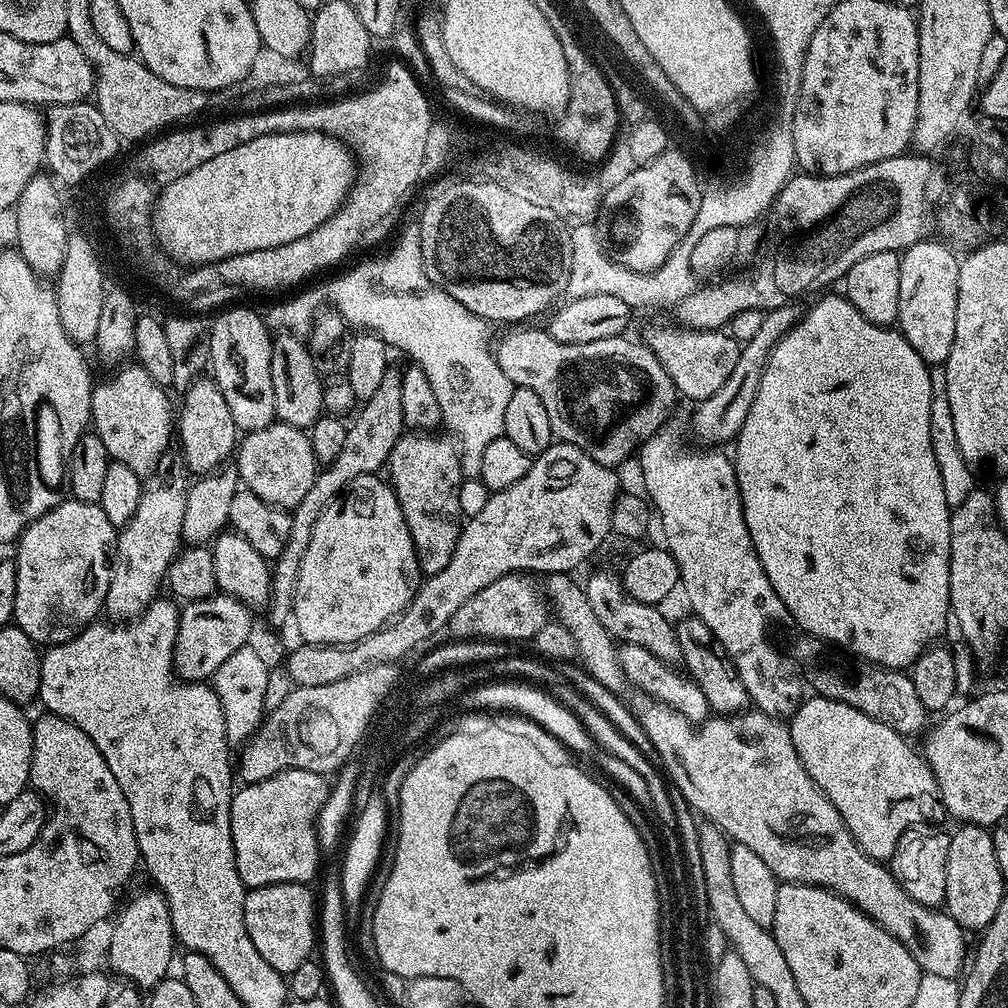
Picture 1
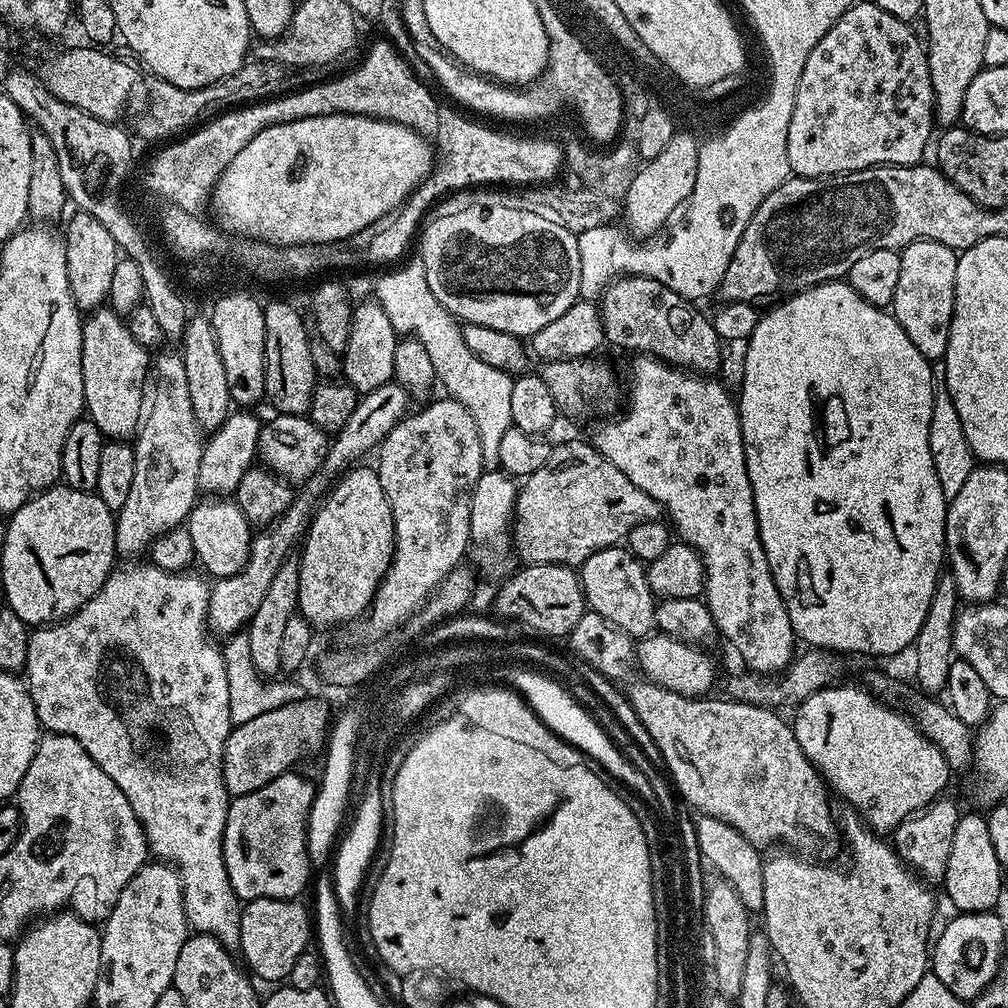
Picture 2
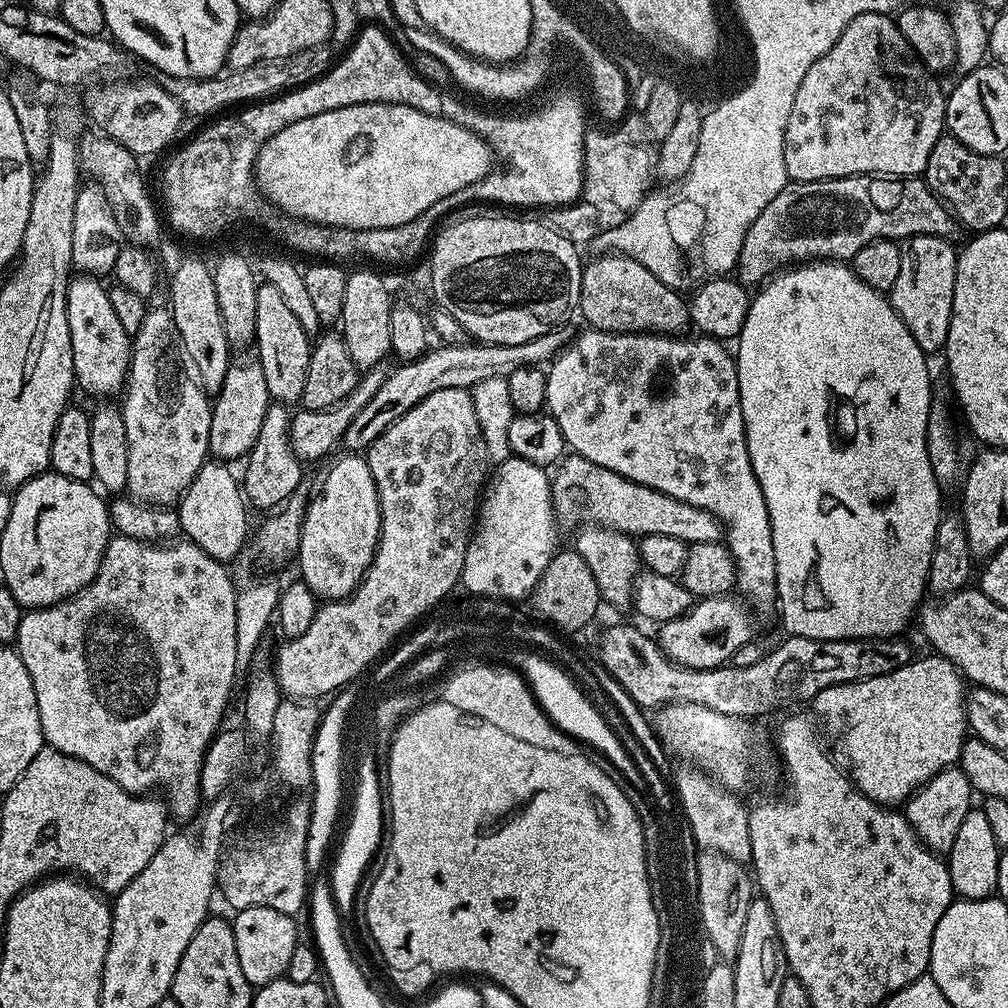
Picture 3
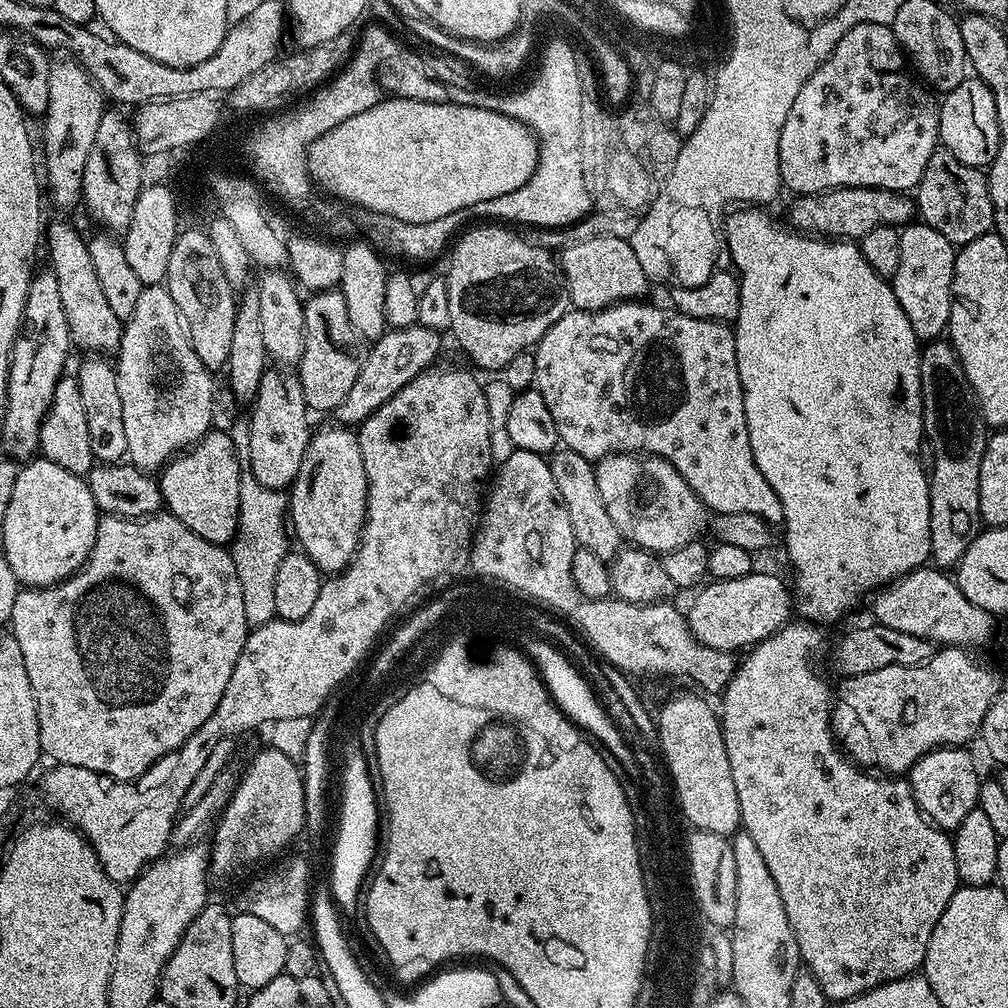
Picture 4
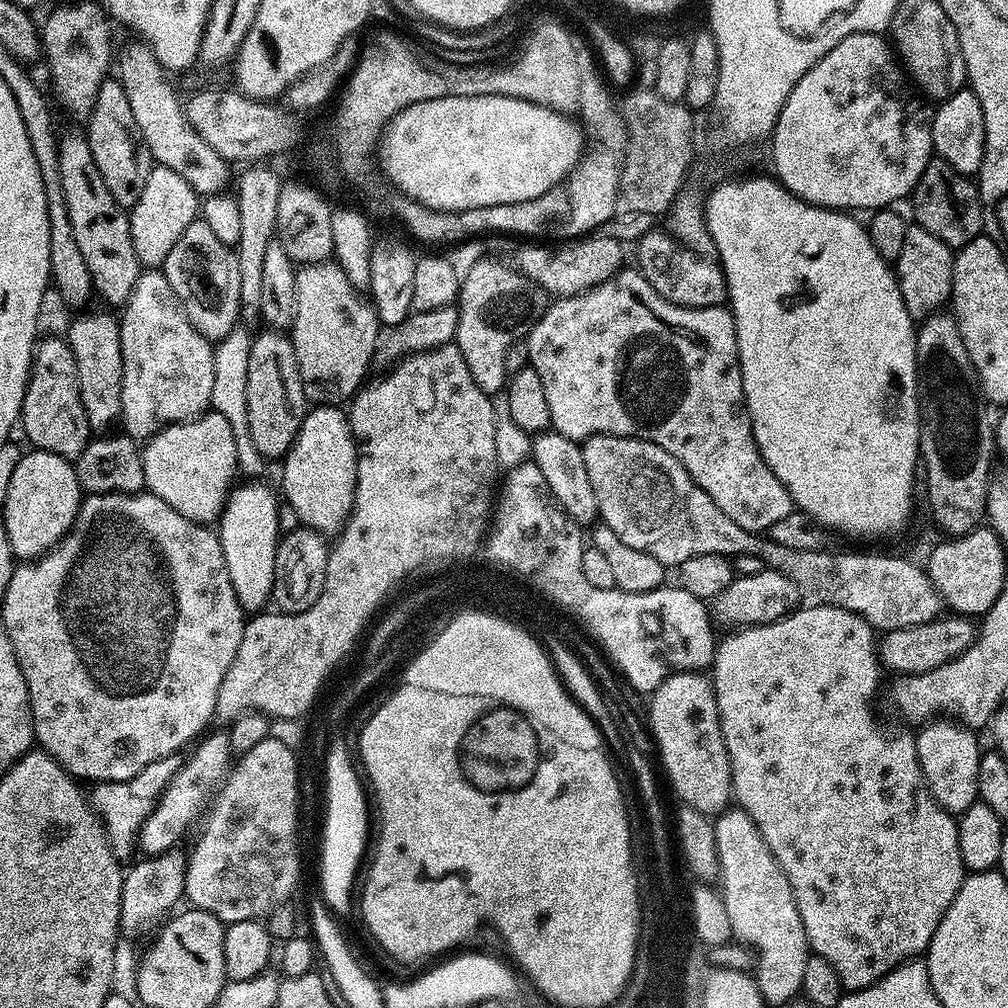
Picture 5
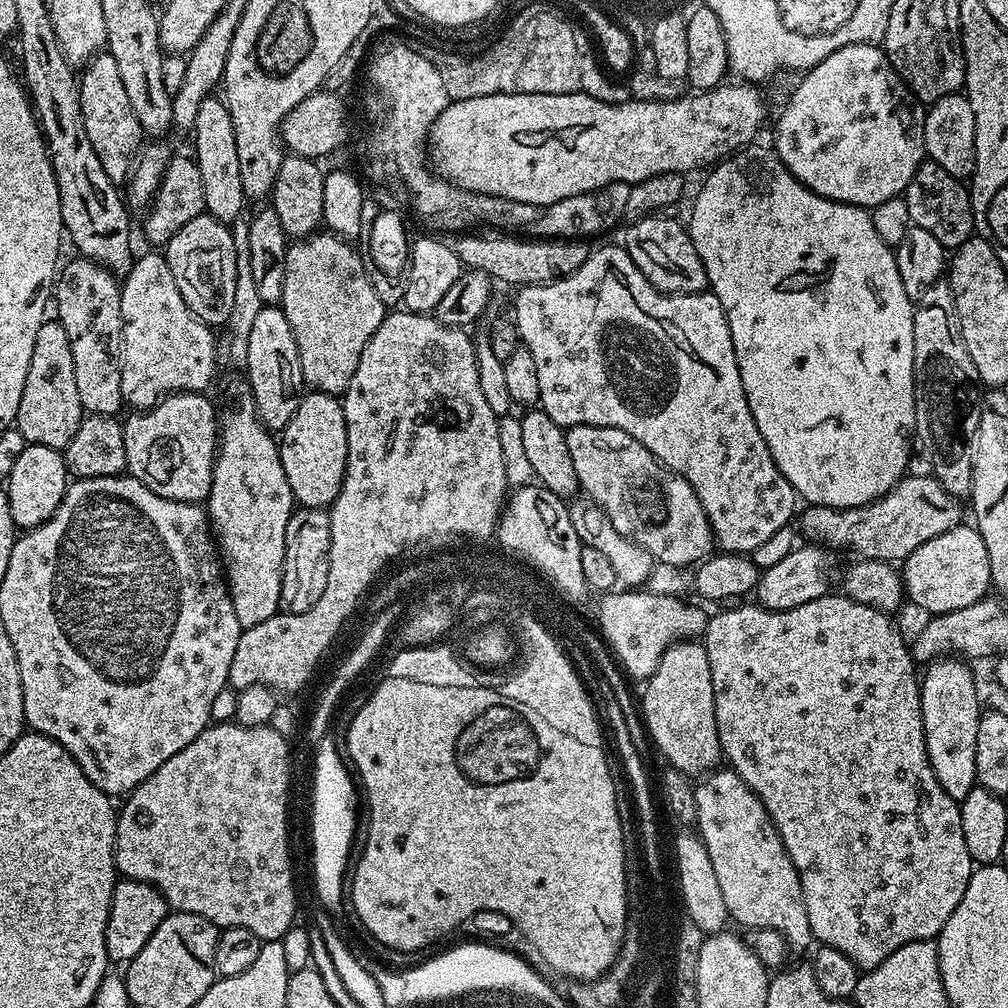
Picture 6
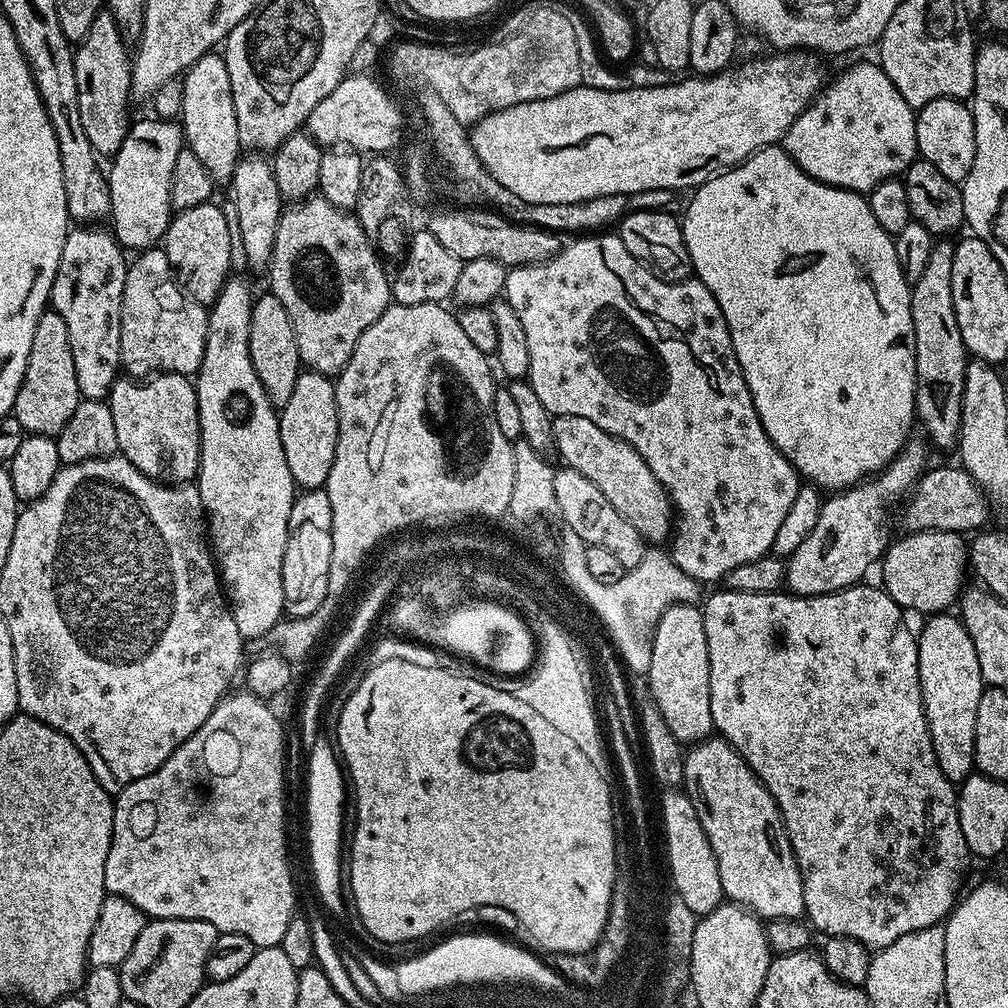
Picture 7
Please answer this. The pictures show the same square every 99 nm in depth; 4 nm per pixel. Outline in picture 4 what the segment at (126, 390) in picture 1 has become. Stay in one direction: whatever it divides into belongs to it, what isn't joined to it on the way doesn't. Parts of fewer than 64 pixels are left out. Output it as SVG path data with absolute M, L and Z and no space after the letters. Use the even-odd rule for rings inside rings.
M52 220L46 224L46 248L48 244L48 260L50 270L54 278L58 278L58 294L62 297L62 310L68 319L68 334L73 345L80 348L92 348L88 350L104 350L100 348L119 349L120 334L122 331L122 321L114 315L114 310L110 310L110 305L106 303L106 297L102 291L102 285L98 282L94 262L90 258L88 241L68 220Z

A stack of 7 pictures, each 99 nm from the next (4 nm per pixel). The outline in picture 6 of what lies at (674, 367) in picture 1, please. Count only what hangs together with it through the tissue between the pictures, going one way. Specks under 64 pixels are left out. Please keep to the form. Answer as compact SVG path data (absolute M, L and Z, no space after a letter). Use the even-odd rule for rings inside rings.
M464 234L455 241L454 247L461 265L473 272L485 272L493 281L504 284L549 284L551 280L560 280L563 276L574 274L582 262L586 262L590 248L583 239L565 240L563 238L535 238L536 240L515 240L512 234L496 234L500 236L472 236L476 234Z

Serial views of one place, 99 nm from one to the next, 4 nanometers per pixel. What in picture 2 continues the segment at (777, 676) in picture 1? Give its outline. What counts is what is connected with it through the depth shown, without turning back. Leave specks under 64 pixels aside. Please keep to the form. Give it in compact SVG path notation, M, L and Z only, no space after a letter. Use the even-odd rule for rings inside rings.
M636 354L631 360L628 409L617 420L600 422L605 424L597 426L590 443L614 462L634 486L646 490L646 494L654 498L672 519L680 535L677 537L704 557L702 599L714 618L717 633L732 643L733 650L748 663L745 665L751 671L761 674L782 672L794 659L798 637L792 629L784 597L772 577L770 562L766 562L766 550L762 550L737 401L733 393L731 396L711 375L673 368L654 356Z

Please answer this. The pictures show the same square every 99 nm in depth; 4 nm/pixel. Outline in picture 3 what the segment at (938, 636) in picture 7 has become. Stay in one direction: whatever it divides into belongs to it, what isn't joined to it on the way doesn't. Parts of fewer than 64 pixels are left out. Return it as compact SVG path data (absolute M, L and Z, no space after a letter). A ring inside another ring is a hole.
M958 766L944 768L934 778L926 781L914 795L909 796L902 805L904 817L916 831L916 837L926 845L931 852L947 854L954 846L954 838L962 827L966 814L973 811L974 793L970 786L970 778Z

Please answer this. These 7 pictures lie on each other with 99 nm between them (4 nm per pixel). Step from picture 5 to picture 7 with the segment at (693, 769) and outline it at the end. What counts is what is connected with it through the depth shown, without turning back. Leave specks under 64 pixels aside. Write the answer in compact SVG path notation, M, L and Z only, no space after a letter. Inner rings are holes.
M672 604L652 630L650 670L646 674L650 698L666 718L670 734L681 745L699 744L713 735L710 714L710 654L706 646L704 613L696 604Z

